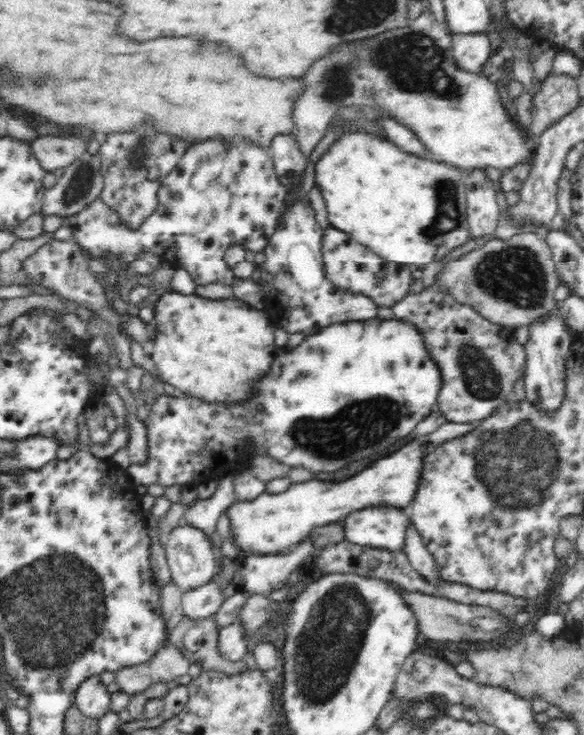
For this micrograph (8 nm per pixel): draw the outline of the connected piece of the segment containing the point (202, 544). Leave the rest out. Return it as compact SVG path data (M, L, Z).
M181 523L170 534L165 554L172 580L182 593L215 580L215 550L196 529Z

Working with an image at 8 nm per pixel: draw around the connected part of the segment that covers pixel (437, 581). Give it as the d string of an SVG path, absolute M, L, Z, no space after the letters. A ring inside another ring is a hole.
M408 527L406 546L403 551L410 559L414 570L418 572L421 578L435 586L444 586L450 583L448 579L444 579L440 574L440 567L434 555L426 548L422 535L416 530L416 527Z

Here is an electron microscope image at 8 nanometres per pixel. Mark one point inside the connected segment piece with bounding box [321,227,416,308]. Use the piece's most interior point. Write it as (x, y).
(352, 268)

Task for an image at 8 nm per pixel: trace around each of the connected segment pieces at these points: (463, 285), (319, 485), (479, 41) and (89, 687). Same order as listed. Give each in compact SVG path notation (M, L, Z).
M533 232L514 234L506 241L494 237L478 250L472 250L448 263L436 277L448 287L456 300L474 307L484 318L506 327L528 326L536 316L559 306L558 301L554 299L554 292L561 280L552 251L540 235Z
M410 442L350 480L322 482L312 479L302 484L291 484L282 493L262 493L252 500L236 500L224 514L235 545L243 555L283 555L310 539L317 528L346 520L364 508L389 505L404 509L411 504L416 493L423 456L422 444L418 446L418 442Z
M452 33L449 50L456 69L465 73L478 73L491 54L490 42L485 34Z
M99 675L88 676L76 686L73 703L89 718L100 719L109 711L112 694L106 691L106 685L100 681Z

